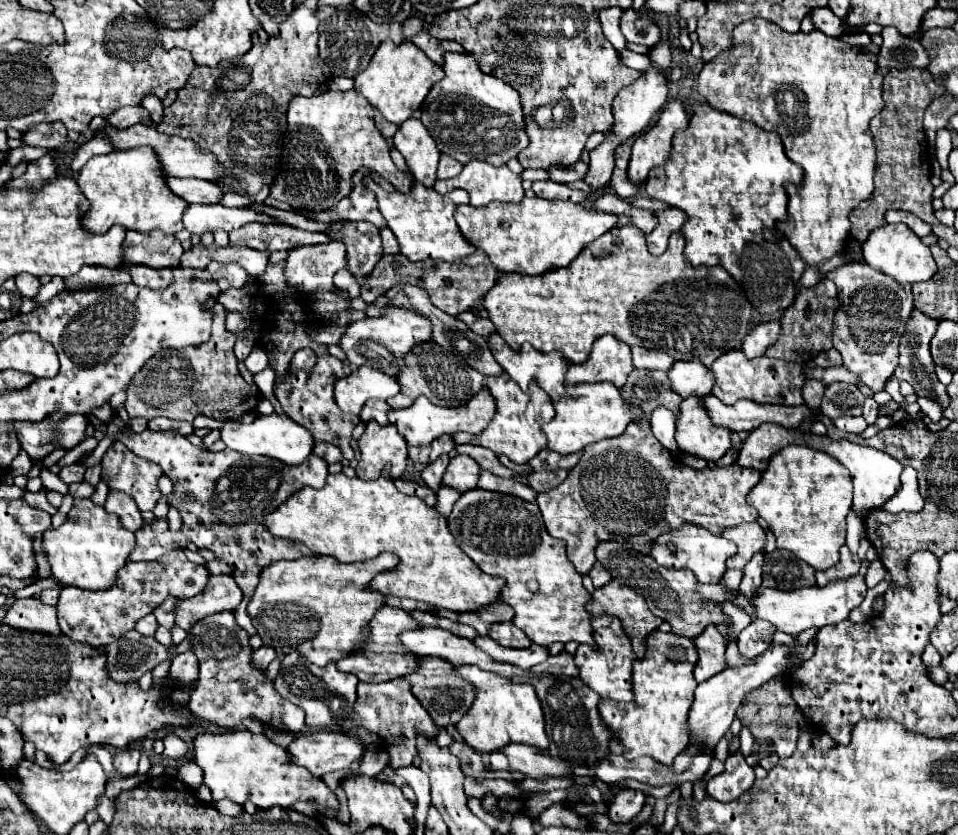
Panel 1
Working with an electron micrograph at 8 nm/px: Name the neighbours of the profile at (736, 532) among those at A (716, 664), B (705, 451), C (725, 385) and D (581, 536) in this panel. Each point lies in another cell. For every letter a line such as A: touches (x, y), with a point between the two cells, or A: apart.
A: apart
B: apart
C: apart
D: touches (736, 524)

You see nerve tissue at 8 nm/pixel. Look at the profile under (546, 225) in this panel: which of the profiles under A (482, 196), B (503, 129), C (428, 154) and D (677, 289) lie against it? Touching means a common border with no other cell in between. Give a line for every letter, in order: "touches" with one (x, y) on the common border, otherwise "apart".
A: touches (497, 200)
B: apart
C: apart
D: touches (559, 267)

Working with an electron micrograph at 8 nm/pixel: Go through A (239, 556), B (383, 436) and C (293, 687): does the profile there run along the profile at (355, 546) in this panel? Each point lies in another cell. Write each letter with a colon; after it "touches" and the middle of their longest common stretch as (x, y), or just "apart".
A: touches (286, 500)
B: touches (380, 474)
C: apart

